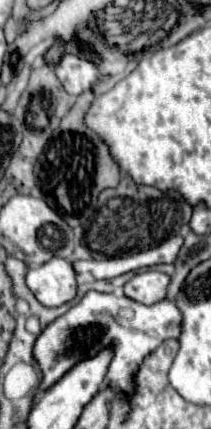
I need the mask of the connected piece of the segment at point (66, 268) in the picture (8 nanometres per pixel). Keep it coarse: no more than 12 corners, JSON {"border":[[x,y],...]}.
{"border":[[52,257],[26,273],[46,307],[76,297],[70,261]]}

